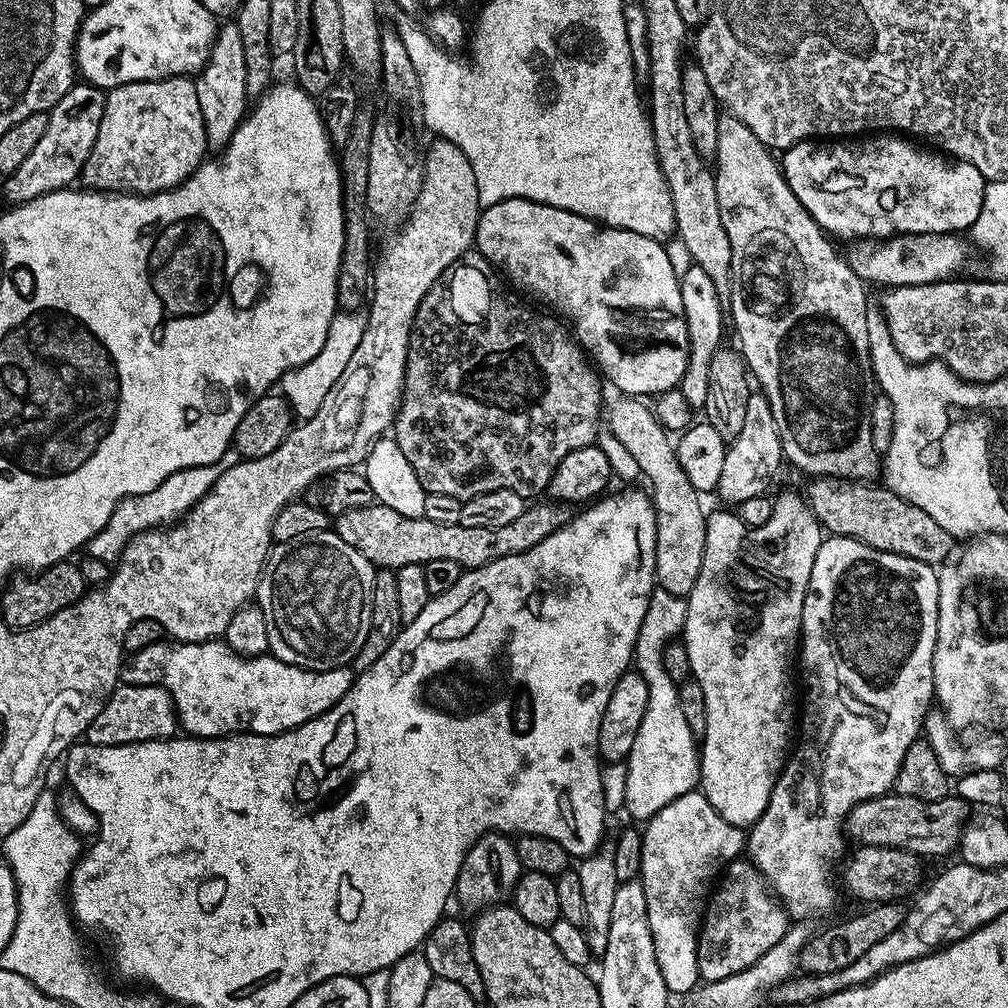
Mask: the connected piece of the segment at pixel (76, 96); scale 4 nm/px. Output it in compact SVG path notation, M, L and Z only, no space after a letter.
M73 83L71 90L62 98L62 102L58 102L48 113L46 134L42 134L42 138L38 138L34 150L30 150L30 154L26 154L26 158L13 167L16 169L13 170L12 177L5 182L4 196L9 200L7 202L9 205L25 204L42 194L57 192L59 188L66 188L77 183L76 180L83 171L86 158L94 146L94 138L98 136L98 126L104 113L104 98L105 93L101 89L95 88L93 84Z

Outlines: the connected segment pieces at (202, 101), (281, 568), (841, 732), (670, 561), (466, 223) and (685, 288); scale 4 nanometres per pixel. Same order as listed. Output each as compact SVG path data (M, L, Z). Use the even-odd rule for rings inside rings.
M235 22L221 23L216 33L216 42L212 45L212 52L208 55L208 63L195 77L198 106L202 106L202 122L209 149L223 149L249 111L247 73L246 50L242 50L242 34L238 34L238 26Z
M334 530L315 532L309 536L298 538L294 542L282 542L276 544L269 551L268 560L264 563L264 574L260 578L258 589L258 606L266 618L266 634L268 635L268 652L278 657L282 662L293 664L299 668L310 668L313 672L321 672L327 668L342 668L351 665L355 661L358 650L362 650L362 642L366 642L366 634L370 630L370 594L374 586L374 578L377 569L354 546L346 546L342 538Z
M829 535L821 539L814 566L810 570L810 582L802 606L802 660L804 656L804 717L798 720L798 743L791 749L780 777L776 779L770 802L762 810L762 818L751 825L746 836L746 856L760 871L769 889L784 905L784 911L796 922L813 922L819 916L828 916L836 908L836 888L832 885L832 867L845 855L846 821L854 806L863 800L874 800L893 791L896 775L902 766L902 758L910 746L917 743L924 726L924 717L934 704L934 646L938 634L938 572L933 565L918 562L898 554L874 550L853 536Z
M615 397L616 400L607 407L606 418L610 420L611 435L618 438L630 451L631 457L637 462L641 475L648 478L650 482L650 495L653 507L656 510L656 550L655 568L656 582L659 587L667 593L674 594L676 597L687 597L692 592L697 581L698 574L701 572L702 556L705 550L705 530L707 528L708 516L704 514L701 493L689 480L689 476L682 470L681 464L677 460L676 449L673 441L670 442L669 433L664 429L657 419L653 409L644 404L637 397Z
M433 139L433 144L426 149L424 156L424 181L411 215L399 229L400 237L385 250L375 261L374 271L370 276L370 303L367 305L368 325L362 334L361 342L350 357L348 372L360 368L360 372L400 372L406 370L408 361L408 343L412 337L412 323L416 320L416 311L426 298L426 294L439 281L440 277L454 264L459 264L476 242L476 227L480 221L482 205L478 198L478 182L474 182L474 166L448 140Z
M693 266L686 275L680 277L680 293L682 294L682 306L684 307L684 317L688 323L688 338L690 341L690 359L687 364L686 374L680 379L678 385L680 393L688 397L693 405L702 406L706 402L706 394L710 390L710 382L708 381L708 371L710 370L710 360L714 358L716 351L721 348L722 340L720 335L724 332L724 316L726 320L726 312L722 307L722 301L718 290L714 286L714 282L710 282L710 274L706 274L706 270Z

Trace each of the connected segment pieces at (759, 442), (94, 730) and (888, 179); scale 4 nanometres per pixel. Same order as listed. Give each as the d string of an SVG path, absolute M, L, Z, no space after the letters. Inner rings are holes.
M753 391L746 402L746 423L738 433L738 438L727 445L718 492L733 502L763 496L769 491L767 488L771 486L772 479L779 474L780 464L784 463L784 451L778 434L778 422L774 422L774 410L763 391Z
M126 684L115 688L86 733L87 743L102 746L137 744L147 740L172 738L178 732L178 717L172 696L159 684Z
M872 134L859 142L816 143L804 140L783 153L782 171L798 202L829 237L883 242L890 236L967 233L982 210L986 183L984 176L978 174L970 162L937 154L927 147L915 148L911 143L915 144L911 139L896 134Z

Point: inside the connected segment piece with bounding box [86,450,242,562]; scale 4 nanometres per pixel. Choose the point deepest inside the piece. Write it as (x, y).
(165, 504)

